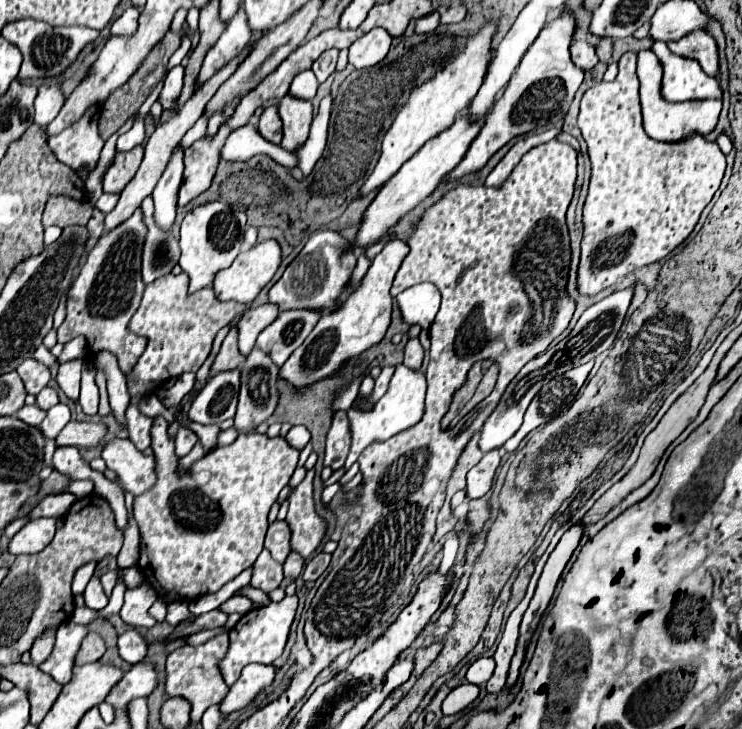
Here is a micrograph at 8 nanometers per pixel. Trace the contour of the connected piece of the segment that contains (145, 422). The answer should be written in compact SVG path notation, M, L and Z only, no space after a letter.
M137 396L131 399L131 404L127 408L127 430L129 430L129 440L135 444L137 450L145 450L149 448L151 436L149 436L149 428L153 424L153 418L147 418L139 412L139 401L144 396Z

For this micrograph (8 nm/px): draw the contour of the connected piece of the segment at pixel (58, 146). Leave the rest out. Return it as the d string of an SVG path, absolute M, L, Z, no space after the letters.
M89 106L77 122L49 138L49 146L59 162L73 170L87 168L87 172L91 172L97 168L99 152L103 148L103 140L97 134L99 112L101 106Z

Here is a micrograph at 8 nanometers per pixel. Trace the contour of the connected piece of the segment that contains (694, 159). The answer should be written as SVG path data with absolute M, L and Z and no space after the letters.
M626 52L620 58L617 78L613 82L595 84L581 100L579 130L587 142L587 152L591 158L591 184L587 206L583 208L585 234L579 264L581 294L597 294L609 286L615 286L617 278L657 262L677 248L693 232L701 210L711 202L725 172L725 154L715 142L707 142L703 136L693 136L689 144L661 144L645 134L639 104L636 58L629 55L637 54Z

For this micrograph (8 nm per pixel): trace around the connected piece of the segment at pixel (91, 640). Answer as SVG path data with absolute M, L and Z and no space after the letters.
M87 634L85 640L81 642L75 664L81 666L81 664L87 664L87 662L97 662L103 654L105 654L105 644L103 644L101 636L99 634Z

